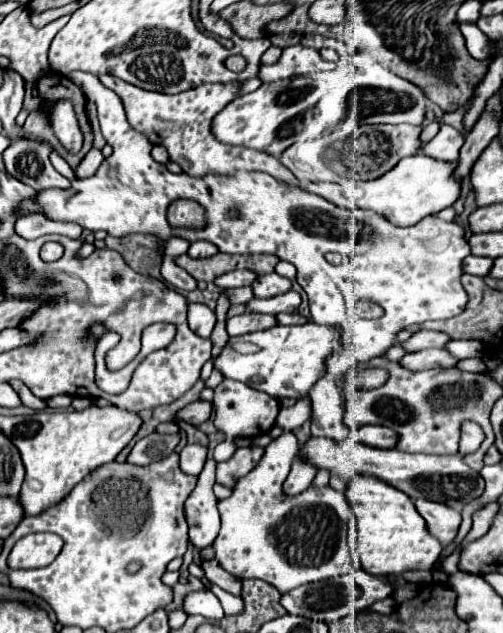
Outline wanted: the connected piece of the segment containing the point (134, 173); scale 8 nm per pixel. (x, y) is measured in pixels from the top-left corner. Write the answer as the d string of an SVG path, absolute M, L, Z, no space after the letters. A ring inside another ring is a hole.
M72 71L66 75L72 83L76 83L82 93L92 99L98 107L98 121L102 135L108 145L112 145L114 153L102 161L96 175L88 179L76 179L72 181L72 187L68 189L44 189L38 193L38 201L26 201L22 205L22 215L28 215L32 211L42 211L46 217L56 221L74 221L90 231L106 231L112 237L124 237L132 233L148 233L162 241L168 241L172 237L180 237L190 243L194 241L210 241L214 243L222 253L230 255L276 255L282 261L292 263L298 269L296 281L306 291L310 299L310 313L312 321L318 325L334 325L338 331L342 331L342 347L338 347L338 355L334 359L326 359L326 375L318 379L318 385L310 389L312 399L312 435L322 435L328 439L346 439L348 427L344 423L344 399L342 399L342 377L358 365L366 363L374 357L380 357L388 347L396 343L396 333L400 329L406 329L410 325L418 325L424 321L434 319L450 319L458 315L468 295L460 285L462 275L462 259L470 255L470 247L464 239L464 229L456 223L446 223L436 219L434 215L424 217L420 223L412 227L394 227L384 217L378 217L372 211L348 211L332 205L330 201L322 199L320 195L314 195L298 185L290 187L288 183L278 183L272 175L260 173L260 171L234 171L234 175L204 175L202 179L194 179L186 173L170 173L166 165L156 163L150 157L152 143L146 139L146 135L134 131L124 115L122 101L114 91L104 87L98 77L84 73L84 71ZM174 199L194 199L198 201L208 215L208 225L202 230L170 227L167 221L167 208ZM238 207L238 215L232 217L228 211ZM328 251L350 251L348 265L346 267L334 267L330 265L324 255ZM358 301L374 301L384 309L384 317L380 319L360 319L352 309Z

